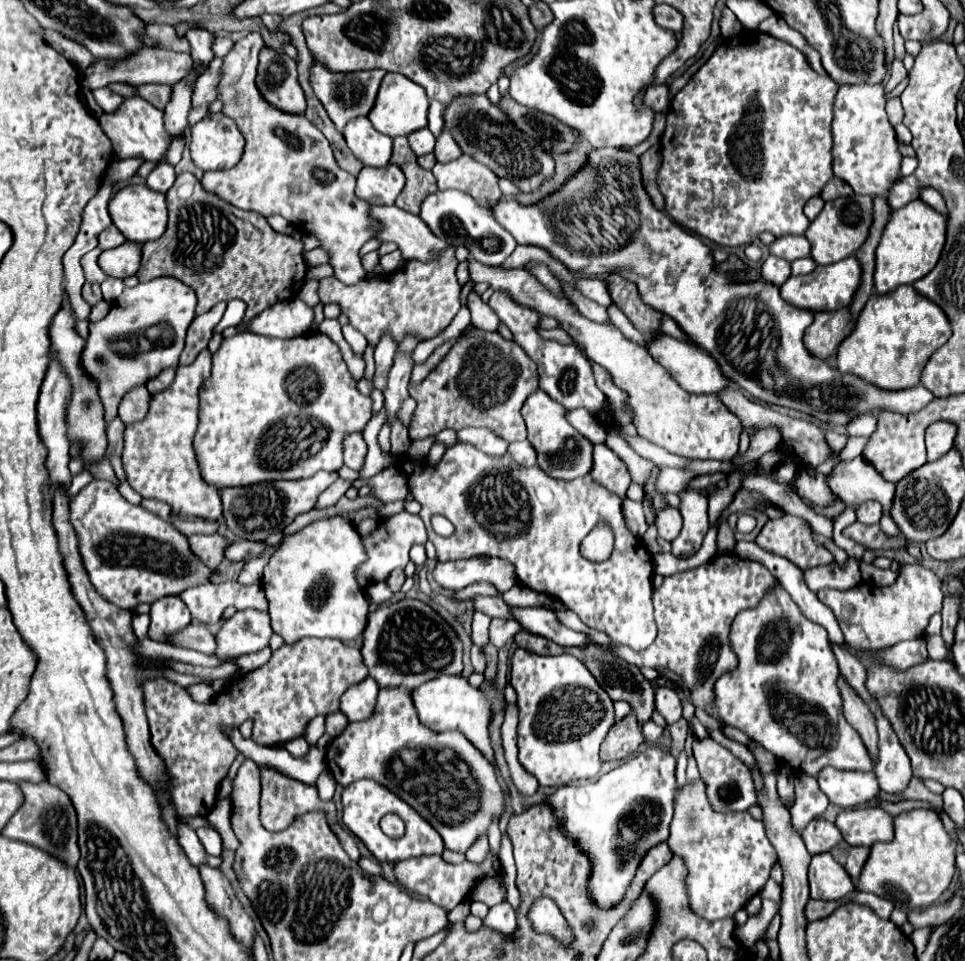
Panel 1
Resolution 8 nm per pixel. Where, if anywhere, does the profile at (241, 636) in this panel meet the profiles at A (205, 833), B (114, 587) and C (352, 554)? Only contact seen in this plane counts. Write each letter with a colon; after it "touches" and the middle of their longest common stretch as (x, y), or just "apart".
A: apart
B: apart
C: touches (270, 622)

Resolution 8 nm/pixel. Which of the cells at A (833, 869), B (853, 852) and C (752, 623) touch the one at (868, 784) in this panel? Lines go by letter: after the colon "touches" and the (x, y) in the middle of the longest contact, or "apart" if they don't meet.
A: apart
B: apart
C: touches (843, 769)

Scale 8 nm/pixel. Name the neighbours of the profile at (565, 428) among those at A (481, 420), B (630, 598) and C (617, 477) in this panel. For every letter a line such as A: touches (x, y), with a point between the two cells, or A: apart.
A: touches (522, 406)
B: touches (558, 478)
C: touches (592, 460)

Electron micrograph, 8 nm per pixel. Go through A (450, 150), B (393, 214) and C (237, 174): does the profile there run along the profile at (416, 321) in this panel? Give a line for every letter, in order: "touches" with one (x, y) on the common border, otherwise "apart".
A: apart
B: touches (428, 260)
C: touches (347, 283)

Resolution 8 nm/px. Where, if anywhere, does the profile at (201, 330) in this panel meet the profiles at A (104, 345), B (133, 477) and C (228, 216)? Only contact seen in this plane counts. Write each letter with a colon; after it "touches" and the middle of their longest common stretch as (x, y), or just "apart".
A: touches (185, 339)
B: touches (194, 358)
C: touches (210, 308)

